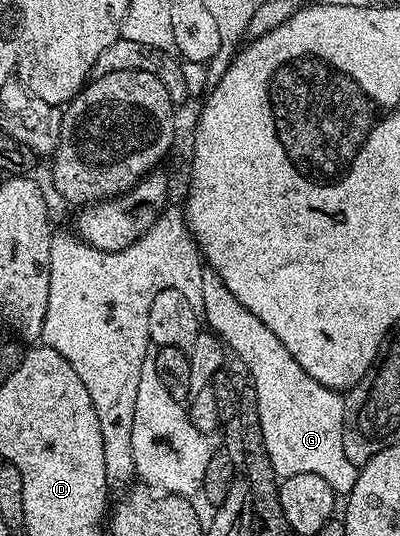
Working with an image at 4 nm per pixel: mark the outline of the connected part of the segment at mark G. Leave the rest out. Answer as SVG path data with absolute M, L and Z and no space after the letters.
M213 271L203 272L203 277L203 304L200 306L200 311L205 324L206 321L208 323L207 328L214 333L223 344L228 345L228 343L231 342L234 345L238 345L238 357L250 368L250 377L255 381L253 384L255 386L263 385L263 387L266 388L266 397L264 393L264 440L266 443L266 454L272 463L275 473L282 479L299 474L320 475L320 477L328 483L328 486L332 487L334 494L337 495L342 495L346 489L352 489L358 478L358 469L354 465L348 463L346 457L343 455L344 441L342 439L342 424L344 423L344 407L346 406L343 394L337 389L329 389L320 383L316 383L316 379L312 379L312 375L308 375L308 371L304 371L304 367L300 367L300 363L296 363L296 359L292 359L292 355L288 355L288 347L284 347L284 343L280 343L280 339L276 339L276 335L272 335L272 331L268 331L268 327L264 327L264 323L260 323L260 319L256 319L256 315L252 315L252 311L248 311L248 307L244 307L238 302L236 295L232 295L232 291L228 291L228 287L224 287L222 280L218 278Z

